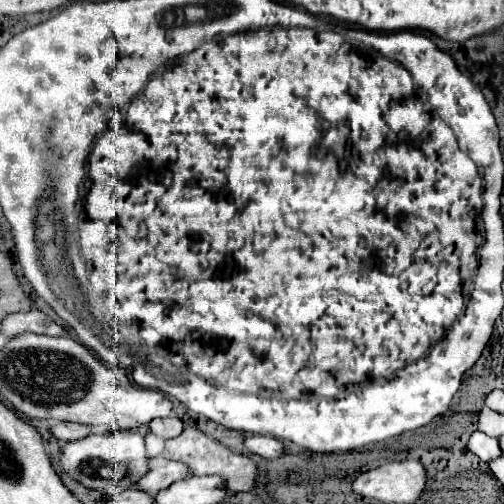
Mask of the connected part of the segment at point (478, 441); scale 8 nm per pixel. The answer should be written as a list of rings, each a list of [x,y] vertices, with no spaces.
[[[473,432],[469,442],[467,442],[467,448],[475,456],[479,456],[483,462],[489,462],[489,460],[501,456],[501,448],[499,448],[497,438],[491,438],[491,436],[483,434],[483,432]]]

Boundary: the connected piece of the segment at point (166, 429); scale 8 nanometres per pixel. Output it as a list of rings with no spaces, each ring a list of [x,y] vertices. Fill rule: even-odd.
[[[157,418],[149,422],[149,430],[161,438],[175,438],[183,432],[183,422],[179,418]]]

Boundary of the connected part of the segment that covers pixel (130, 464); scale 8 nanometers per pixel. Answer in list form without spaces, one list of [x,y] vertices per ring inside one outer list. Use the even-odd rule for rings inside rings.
[[[111,432],[111,434],[89,434],[75,442],[63,442],[61,446],[61,458],[59,458],[63,470],[77,482],[81,482],[87,488],[93,490],[105,490],[105,488],[135,488],[137,480],[149,470],[149,458],[145,452],[145,440],[137,432]]]

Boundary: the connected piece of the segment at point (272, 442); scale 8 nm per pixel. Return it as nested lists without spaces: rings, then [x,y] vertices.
[[[249,436],[243,440],[243,444],[249,452],[259,454],[263,458],[279,458],[285,454],[283,444],[271,436]]]

